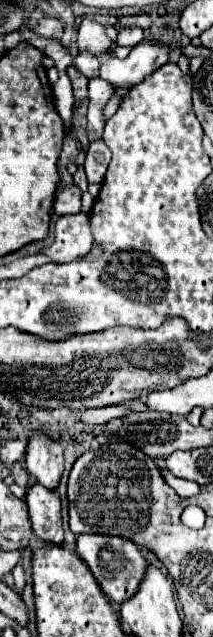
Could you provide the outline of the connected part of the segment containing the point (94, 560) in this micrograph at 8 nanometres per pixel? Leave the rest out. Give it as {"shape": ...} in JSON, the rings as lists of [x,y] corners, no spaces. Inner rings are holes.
{"shape":[[[84,533],[76,537],[76,553],[86,561],[86,565],[90,567],[96,581],[100,583],[100,587],[104,589],[112,603],[122,603],[128,597],[132,597],[146,571],[146,559],[142,557],[138,545],[124,537]]]}

